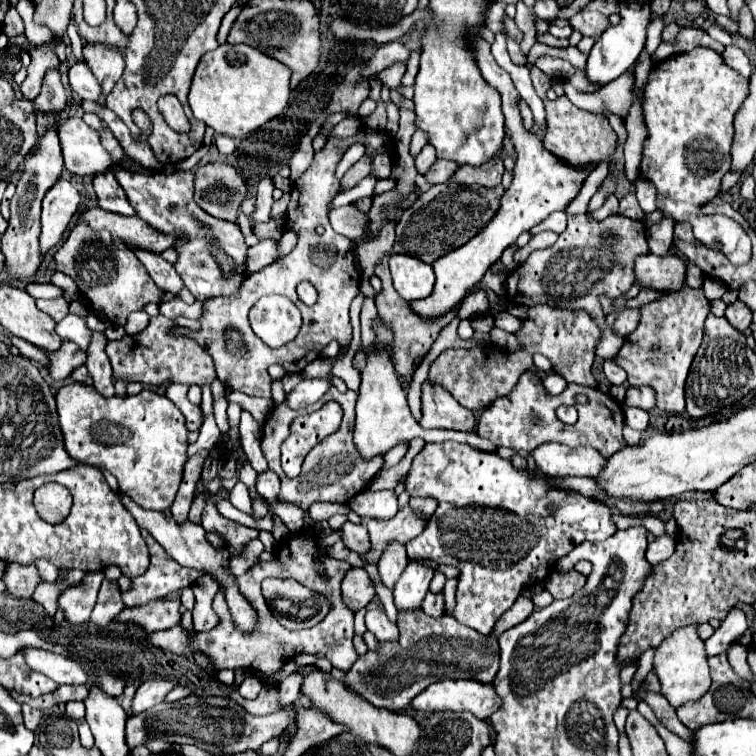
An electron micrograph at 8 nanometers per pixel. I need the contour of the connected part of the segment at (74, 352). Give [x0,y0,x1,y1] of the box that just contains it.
[40,339,86,381]

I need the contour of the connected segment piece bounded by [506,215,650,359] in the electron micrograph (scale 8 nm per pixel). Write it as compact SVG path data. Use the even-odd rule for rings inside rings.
M570 215L566 231L560 233L558 241L552 247L534 251L522 263L522 267L516 267L508 273L506 297L526 307L552 305L554 309L588 311L602 331L596 345L596 355L602 359L612 359L620 351L624 337L620 337L612 325L606 323L600 295L606 295L608 299L626 297L634 283L634 259L638 255L646 255L648 251L650 249L642 221L632 221L624 215L610 215L604 221L596 221L590 215ZM608 231L612 235L604 237Z

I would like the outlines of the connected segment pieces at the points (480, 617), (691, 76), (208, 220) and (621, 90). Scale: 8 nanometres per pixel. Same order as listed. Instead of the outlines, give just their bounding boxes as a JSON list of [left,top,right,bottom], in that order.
[[404,441,616,635],[640,47,750,265],[112,165,248,301],[564,72,635,119]]

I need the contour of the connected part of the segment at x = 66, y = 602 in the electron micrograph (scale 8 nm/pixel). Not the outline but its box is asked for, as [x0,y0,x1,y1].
[58,571,102,627]

